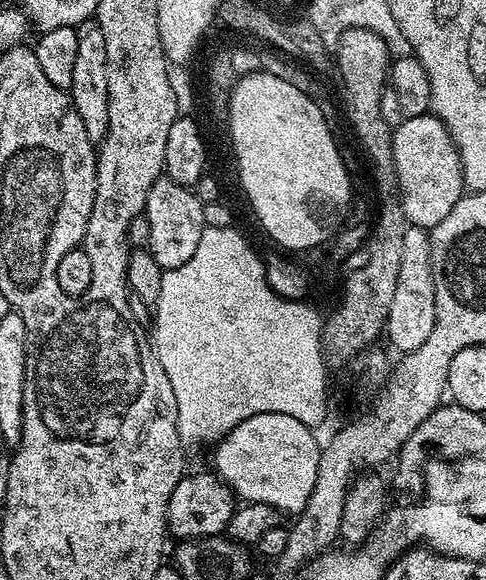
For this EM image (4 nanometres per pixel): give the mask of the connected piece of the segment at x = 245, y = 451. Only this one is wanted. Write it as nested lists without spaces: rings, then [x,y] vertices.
[[[259,413],[255,417],[247,417],[247,421],[235,425],[231,433],[217,440],[212,448],[212,470],[217,478],[231,488],[238,500],[271,505],[286,516],[296,517],[307,505],[307,497],[311,497],[311,489],[315,487],[315,473],[319,469],[322,444],[317,443],[313,435],[316,435],[314,428],[303,425],[303,421],[295,421],[295,417],[287,417],[287,413]]]

